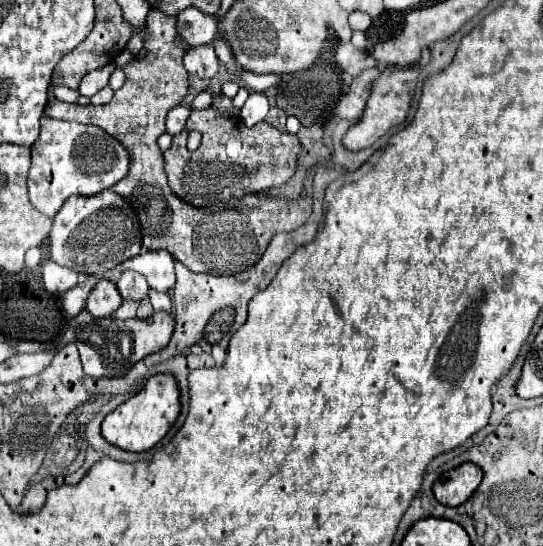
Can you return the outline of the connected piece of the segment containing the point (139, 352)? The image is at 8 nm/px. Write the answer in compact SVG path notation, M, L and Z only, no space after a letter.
M81 309L81 313L69 321L67 329L57 339L57 347L63 347L67 343L75 343L87 375L113 377L113 375L123 375L137 361L141 361L145 355L167 347L171 333L173 333L173 327L175 327L173 315L165 313L165 311L155 311L149 319L117 321L113 317L93 319L87 309Z

